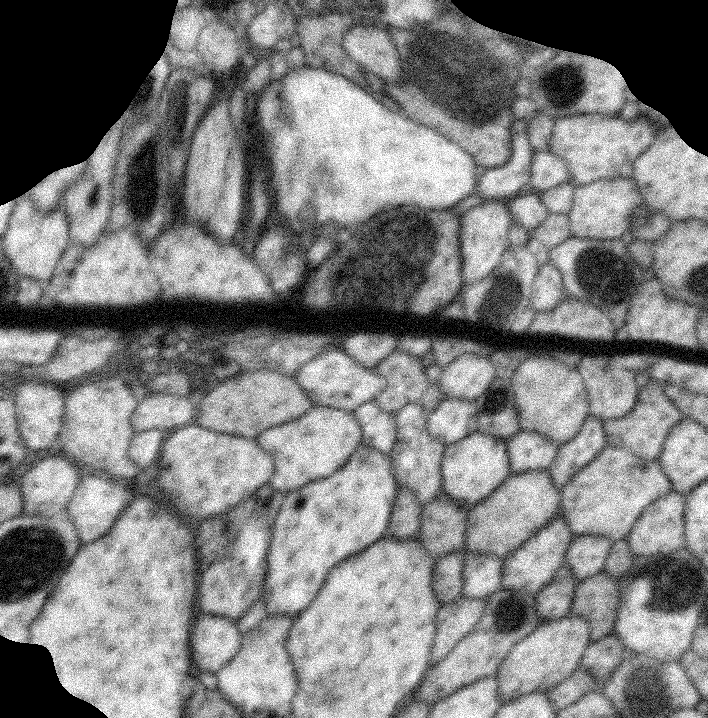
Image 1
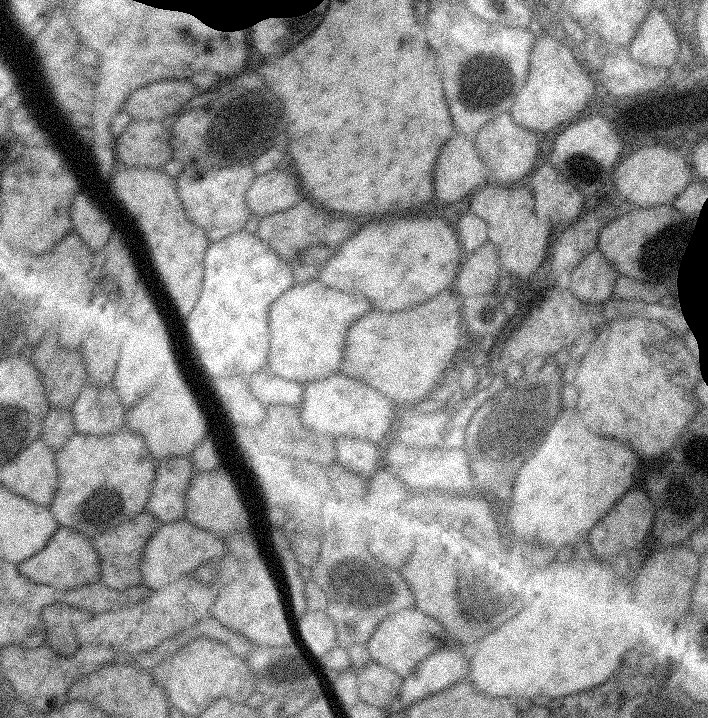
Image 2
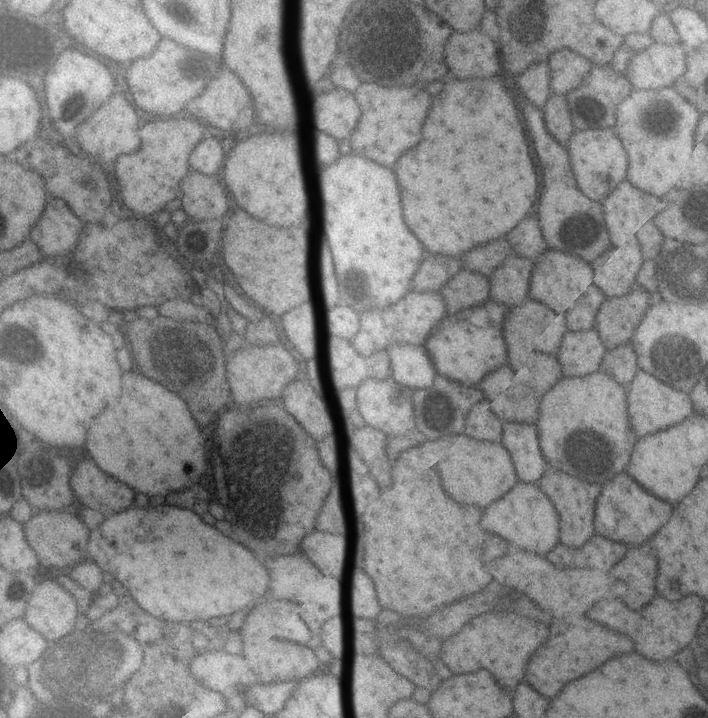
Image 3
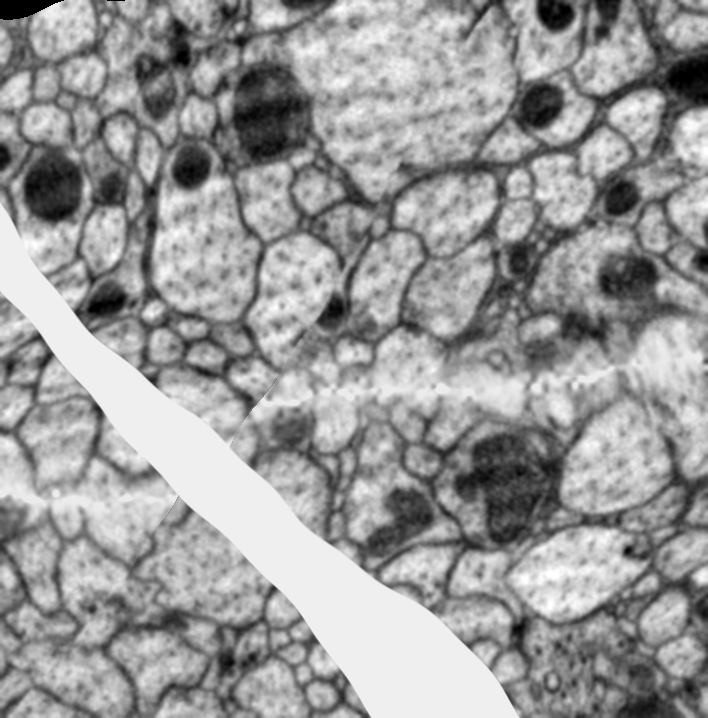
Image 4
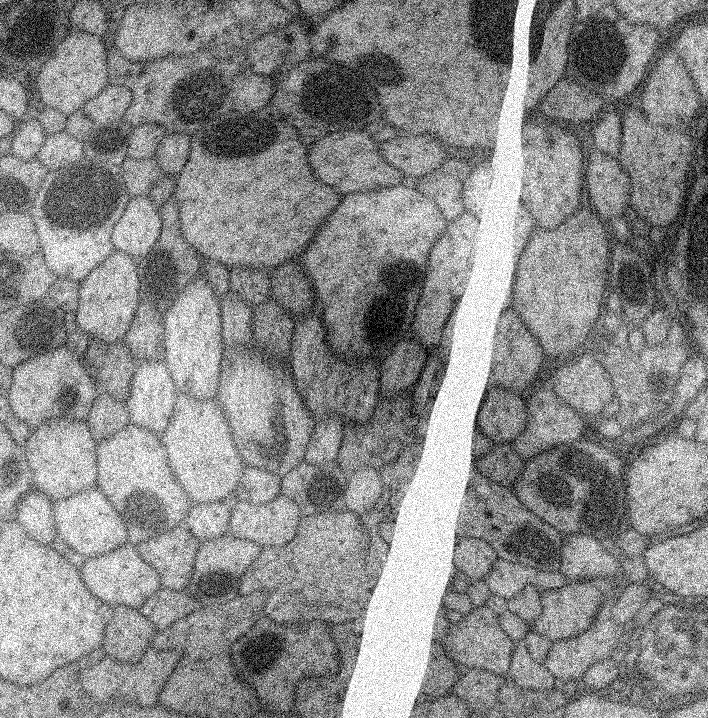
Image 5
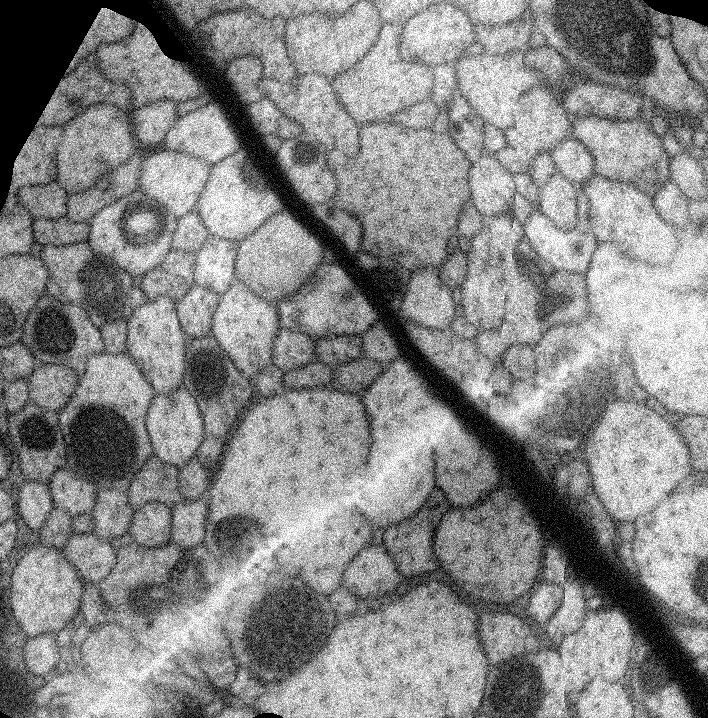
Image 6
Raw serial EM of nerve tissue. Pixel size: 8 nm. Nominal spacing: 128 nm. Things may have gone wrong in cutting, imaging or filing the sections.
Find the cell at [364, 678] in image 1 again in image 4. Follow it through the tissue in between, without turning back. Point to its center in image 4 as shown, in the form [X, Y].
[199, 255]

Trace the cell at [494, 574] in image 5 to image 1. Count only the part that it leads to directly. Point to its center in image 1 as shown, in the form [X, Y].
[485, 235]

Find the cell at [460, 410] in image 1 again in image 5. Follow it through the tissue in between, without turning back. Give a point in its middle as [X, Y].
[325, 443]

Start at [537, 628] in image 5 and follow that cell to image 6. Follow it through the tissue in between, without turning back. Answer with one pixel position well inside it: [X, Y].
[630, 218]

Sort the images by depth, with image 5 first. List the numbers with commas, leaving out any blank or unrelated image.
5, 6, 4, 3, 2, 1

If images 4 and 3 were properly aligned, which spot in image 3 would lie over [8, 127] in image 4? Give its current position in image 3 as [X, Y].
[704, 62]

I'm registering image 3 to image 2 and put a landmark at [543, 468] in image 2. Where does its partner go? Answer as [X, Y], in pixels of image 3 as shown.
[160, 414]

